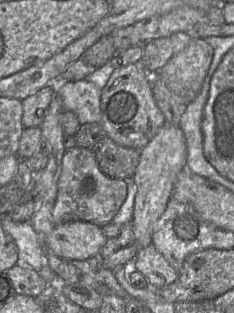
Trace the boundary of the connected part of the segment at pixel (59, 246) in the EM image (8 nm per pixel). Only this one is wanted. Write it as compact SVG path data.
M80 220L56 224L50 234L42 237L47 250L70 260L99 256L107 240L101 226Z

